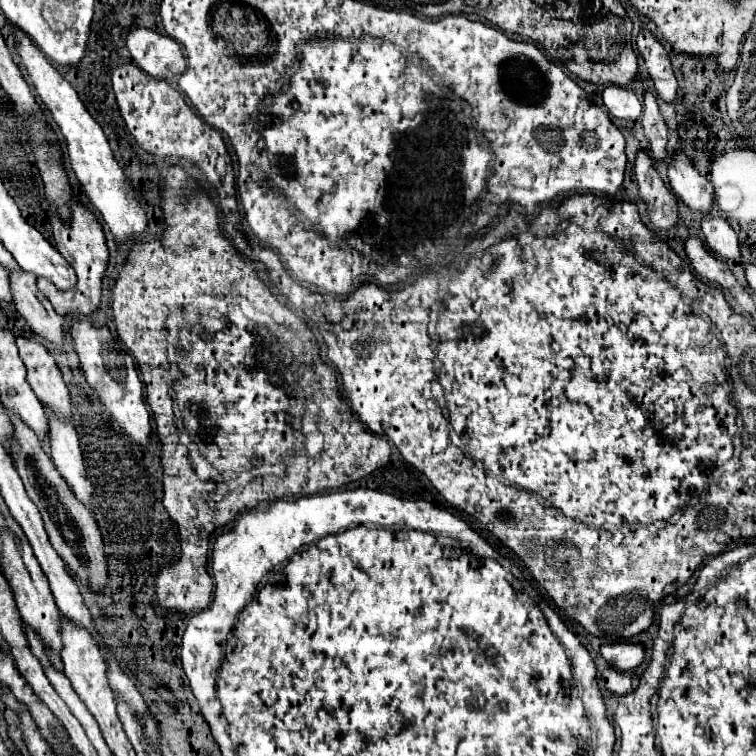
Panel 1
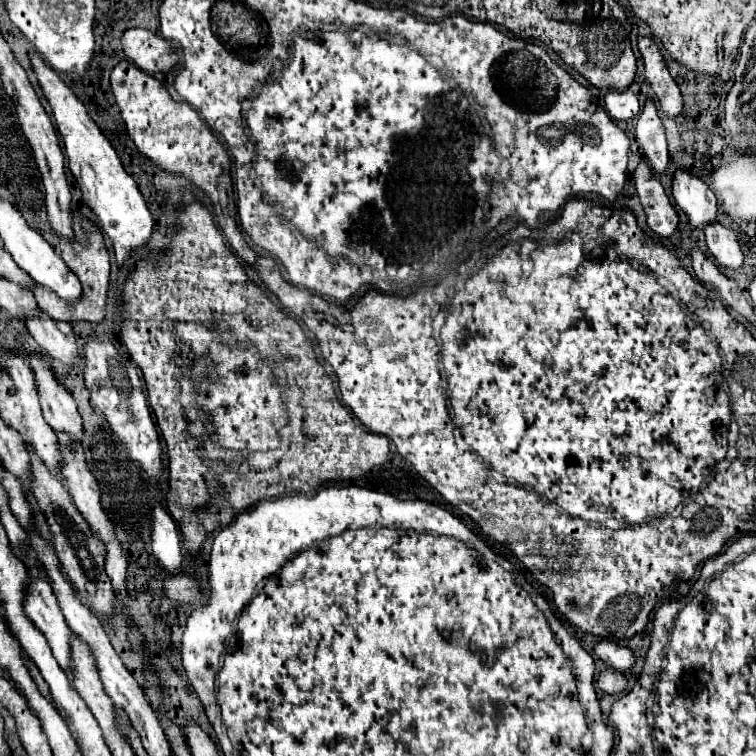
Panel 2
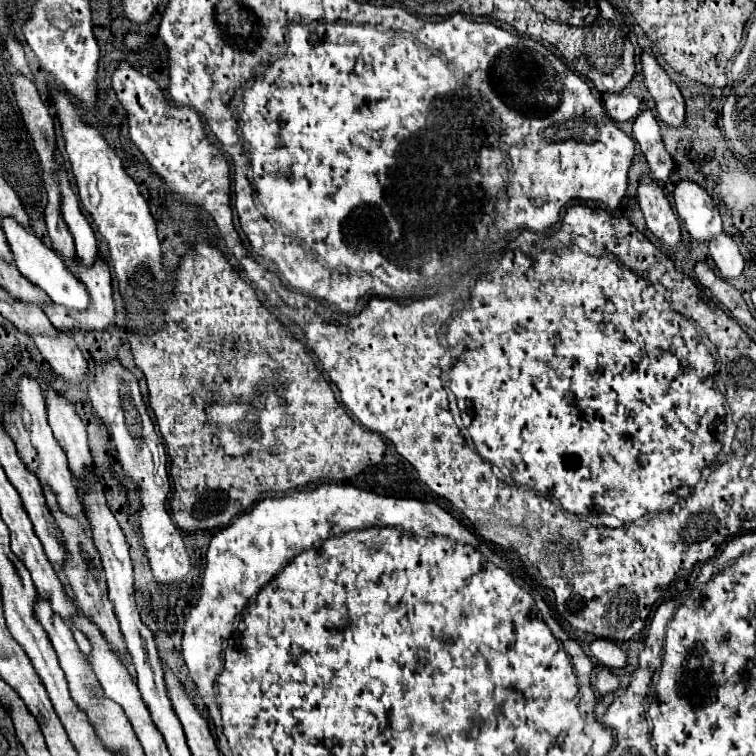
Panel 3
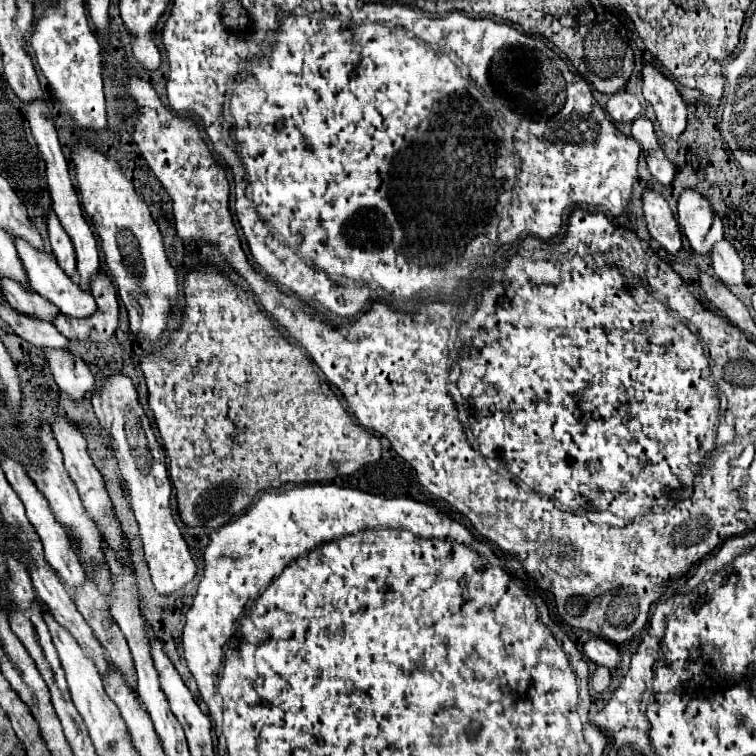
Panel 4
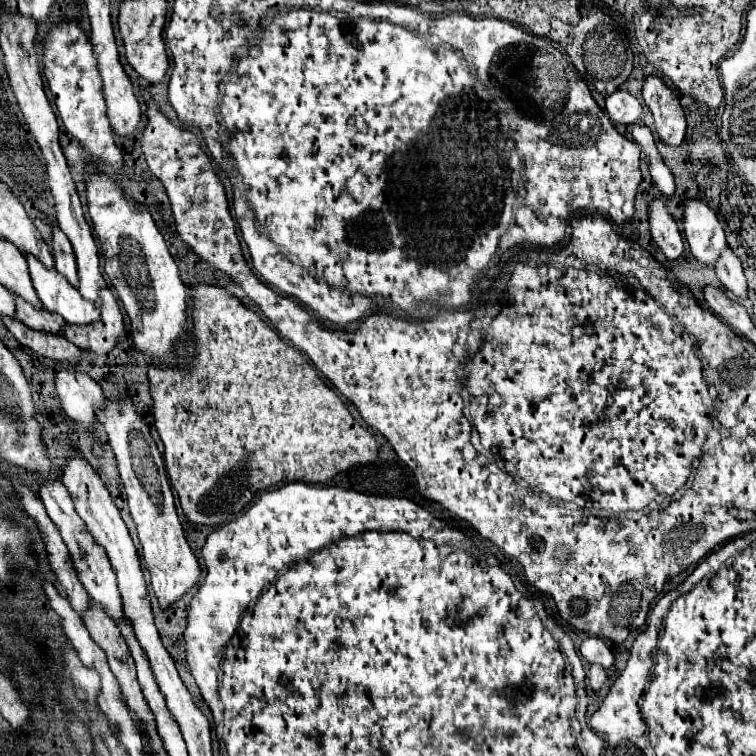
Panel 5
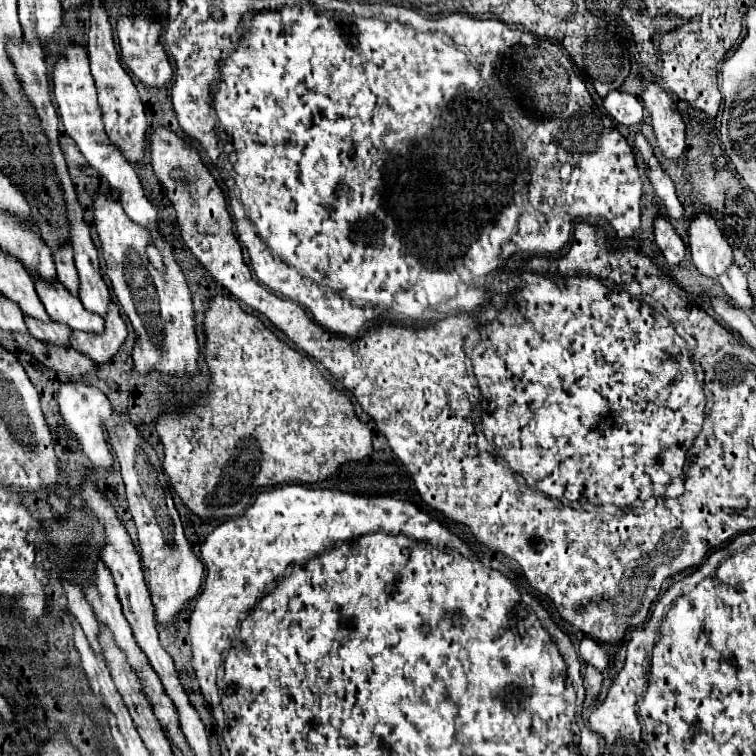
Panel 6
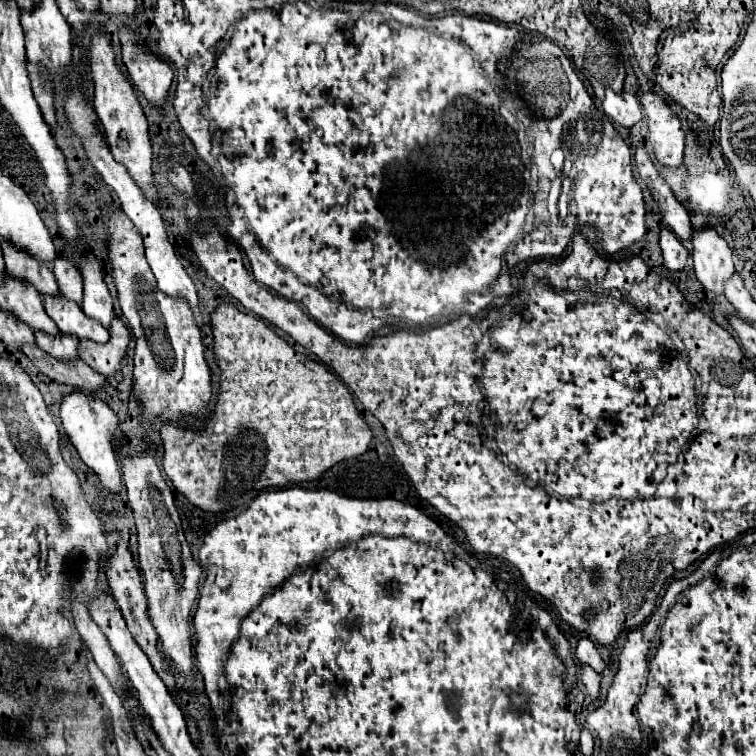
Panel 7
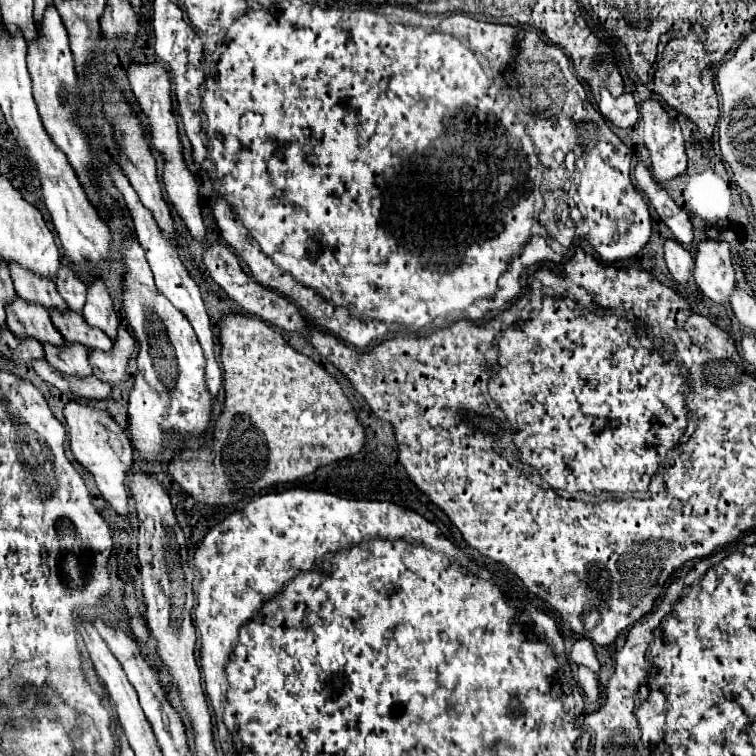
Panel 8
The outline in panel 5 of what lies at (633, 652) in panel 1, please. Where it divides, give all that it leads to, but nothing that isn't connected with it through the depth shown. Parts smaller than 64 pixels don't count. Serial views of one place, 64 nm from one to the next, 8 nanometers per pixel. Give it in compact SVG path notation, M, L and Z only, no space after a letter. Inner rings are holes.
M588 636L582 642L580 654L584 656L586 662L600 664L602 668L610 668L614 664L614 652L612 652L612 648L602 638L596 638L596 636Z

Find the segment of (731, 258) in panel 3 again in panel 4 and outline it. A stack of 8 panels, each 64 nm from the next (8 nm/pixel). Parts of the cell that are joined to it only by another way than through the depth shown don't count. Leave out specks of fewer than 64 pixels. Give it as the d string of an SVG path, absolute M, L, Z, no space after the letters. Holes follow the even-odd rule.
M720 240L712 252L712 268L716 276L726 284L726 286L738 286L744 282L744 264L736 252L736 248L728 240Z

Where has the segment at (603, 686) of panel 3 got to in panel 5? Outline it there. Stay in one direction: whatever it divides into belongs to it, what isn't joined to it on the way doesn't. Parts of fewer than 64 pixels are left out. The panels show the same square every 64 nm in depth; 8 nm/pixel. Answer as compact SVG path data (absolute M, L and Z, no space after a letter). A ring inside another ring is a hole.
M592 666L590 668L590 688L594 690L594 692L598 692L602 686L604 686L604 682L606 682L606 670L602 668L602 666Z

